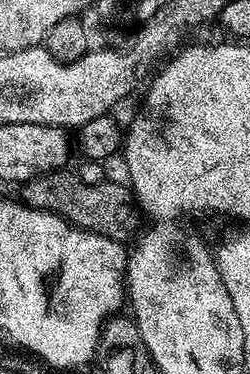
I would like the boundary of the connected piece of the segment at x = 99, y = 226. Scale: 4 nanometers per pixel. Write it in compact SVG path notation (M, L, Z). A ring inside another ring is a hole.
M54 171L24 182L22 189L25 190L19 197L24 204L30 205L33 209L56 213L58 217L62 217L78 229L88 229L91 233L98 233L122 243L129 243L129 240L132 242L138 232L134 194L128 184L120 185L117 181L104 179L97 185L92 185L83 183L76 172Z

